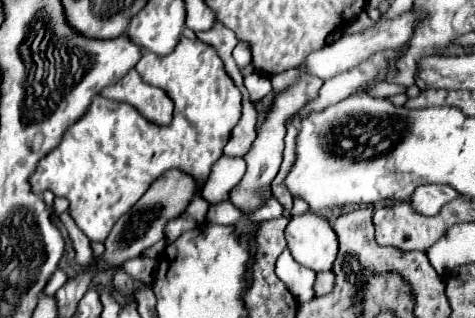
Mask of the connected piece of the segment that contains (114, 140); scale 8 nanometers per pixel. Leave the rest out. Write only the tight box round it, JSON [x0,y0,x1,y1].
[29,37,241,243]

